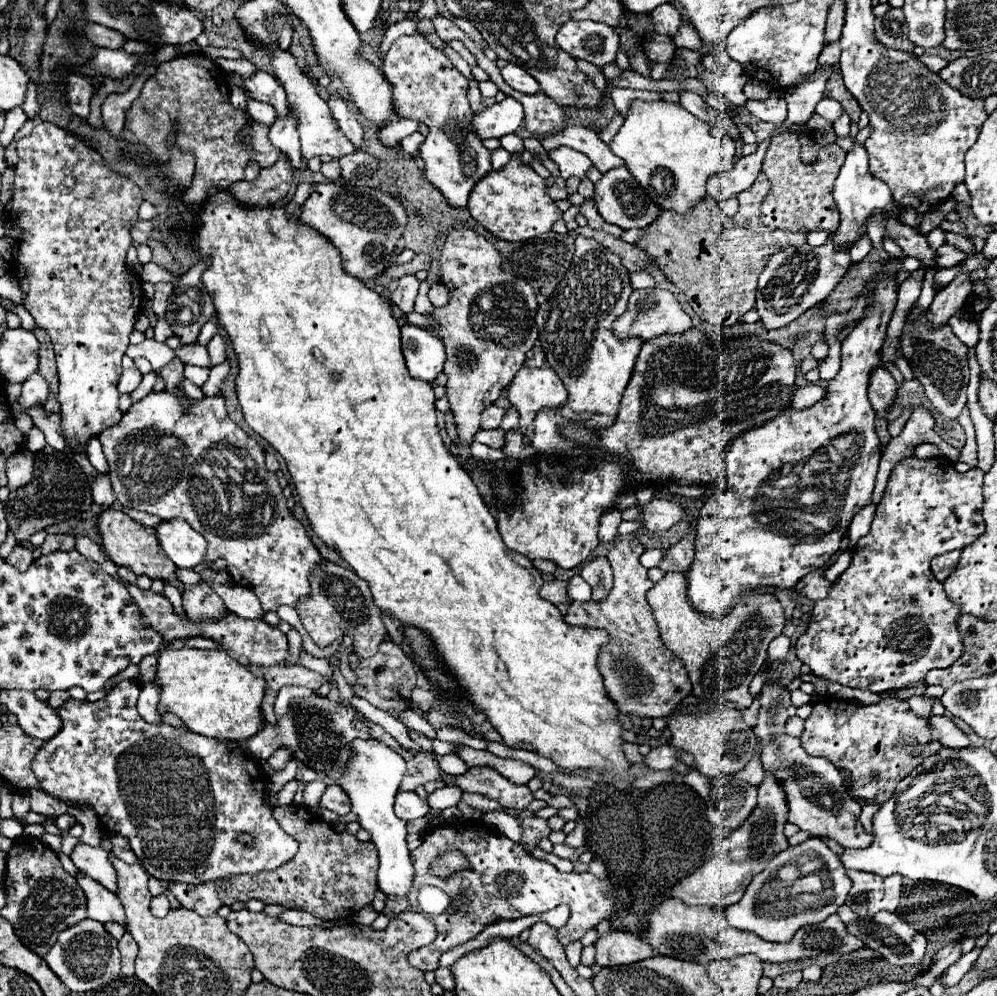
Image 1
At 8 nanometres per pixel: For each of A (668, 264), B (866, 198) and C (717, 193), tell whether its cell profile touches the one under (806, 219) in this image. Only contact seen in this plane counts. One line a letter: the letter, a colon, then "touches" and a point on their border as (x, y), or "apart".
A: touches (759, 211)
B: touches (831, 194)
C: touches (765, 152)

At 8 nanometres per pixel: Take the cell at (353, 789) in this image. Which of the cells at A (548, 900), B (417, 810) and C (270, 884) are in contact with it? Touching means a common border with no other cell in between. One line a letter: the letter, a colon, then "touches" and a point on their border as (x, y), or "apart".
A: touches (413, 867)
B: touches (394, 811)
C: touches (378, 862)

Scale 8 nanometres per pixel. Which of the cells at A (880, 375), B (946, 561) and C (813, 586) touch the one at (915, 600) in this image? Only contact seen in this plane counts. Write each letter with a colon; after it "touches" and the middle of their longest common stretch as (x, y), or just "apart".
A: apart
B: touches (933, 558)
C: touches (825, 596)

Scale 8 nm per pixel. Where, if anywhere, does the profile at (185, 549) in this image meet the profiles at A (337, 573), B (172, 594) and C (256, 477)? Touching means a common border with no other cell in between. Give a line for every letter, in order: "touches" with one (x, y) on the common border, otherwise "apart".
A: apart
B: apart
C: touches (194, 530)

